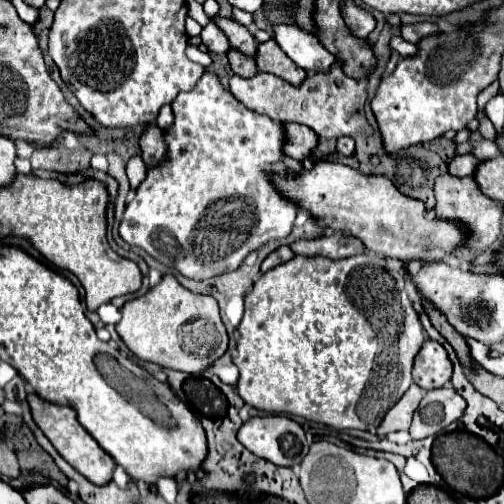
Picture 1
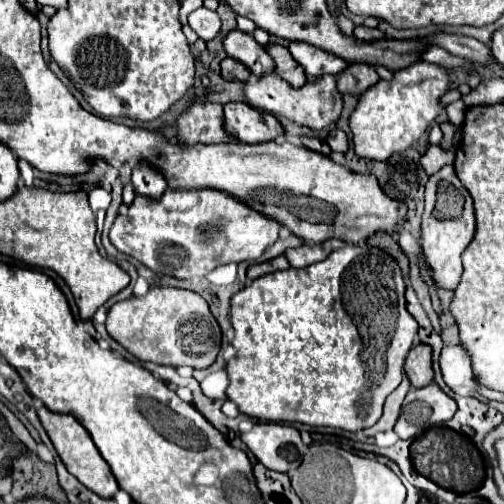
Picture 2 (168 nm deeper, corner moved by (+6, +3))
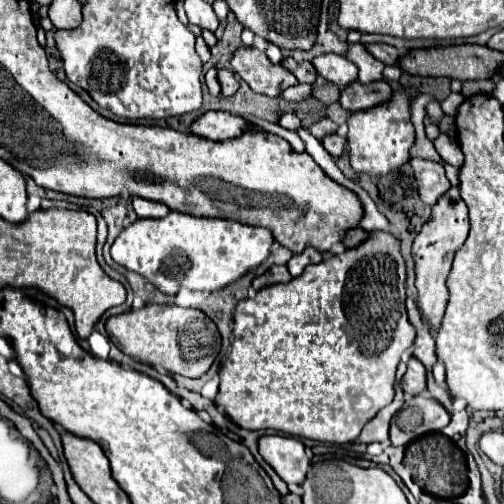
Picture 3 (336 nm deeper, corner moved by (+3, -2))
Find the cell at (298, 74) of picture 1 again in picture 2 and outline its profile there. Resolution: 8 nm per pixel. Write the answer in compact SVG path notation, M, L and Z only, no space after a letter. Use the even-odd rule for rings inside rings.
M268 45L266 51L274 59L276 73L282 75L282 79L290 81L290 85L294 85L294 87L302 87L306 83L306 71L302 69L302 65L298 65L294 61L294 57L290 55L290 51L284 45Z

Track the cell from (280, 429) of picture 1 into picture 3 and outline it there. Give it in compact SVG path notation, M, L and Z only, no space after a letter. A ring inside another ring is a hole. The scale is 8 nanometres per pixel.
M261 436L259 454L287 484L301 484L309 470L305 446L293 436Z

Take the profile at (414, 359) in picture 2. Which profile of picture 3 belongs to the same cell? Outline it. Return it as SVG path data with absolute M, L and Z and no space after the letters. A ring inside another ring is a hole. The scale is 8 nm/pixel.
M411 356L407 362L407 372L401 380L401 388L409 396L417 396L427 390L427 370L415 356Z

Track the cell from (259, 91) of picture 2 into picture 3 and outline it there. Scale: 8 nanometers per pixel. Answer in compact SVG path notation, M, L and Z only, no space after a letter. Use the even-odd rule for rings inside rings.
M295 84L295 86L291 86L279 94L279 98L287 100L287 102L303 102L311 96L313 96L313 88L309 84Z

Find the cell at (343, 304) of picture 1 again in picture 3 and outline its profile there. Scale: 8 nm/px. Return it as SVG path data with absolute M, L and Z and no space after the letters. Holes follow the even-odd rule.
M371 232L371 238L363 242L359 248L345 250L343 254L331 256L321 264L311 264L305 268L305 272L299 278L293 278L287 284L271 284L261 288L253 300L247 298L237 304L235 318L233 318L233 338L235 340L231 344L231 352L227 354L225 364L219 370L221 384L219 384L219 396L215 404L219 406L219 410L231 416L231 420L237 426L245 430L271 428L277 432L311 438L319 442L335 442L335 444L353 442L355 438L359 438L363 426L393 400L395 370L401 362L403 352L415 342L415 328L407 320L407 310L405 310L405 262L399 252L399 240L385 232Z

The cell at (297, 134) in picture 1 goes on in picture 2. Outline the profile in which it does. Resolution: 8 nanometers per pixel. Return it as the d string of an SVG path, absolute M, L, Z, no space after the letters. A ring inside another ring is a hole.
M240 101L224 105L224 129L242 143L272 141L284 133L276 117Z

